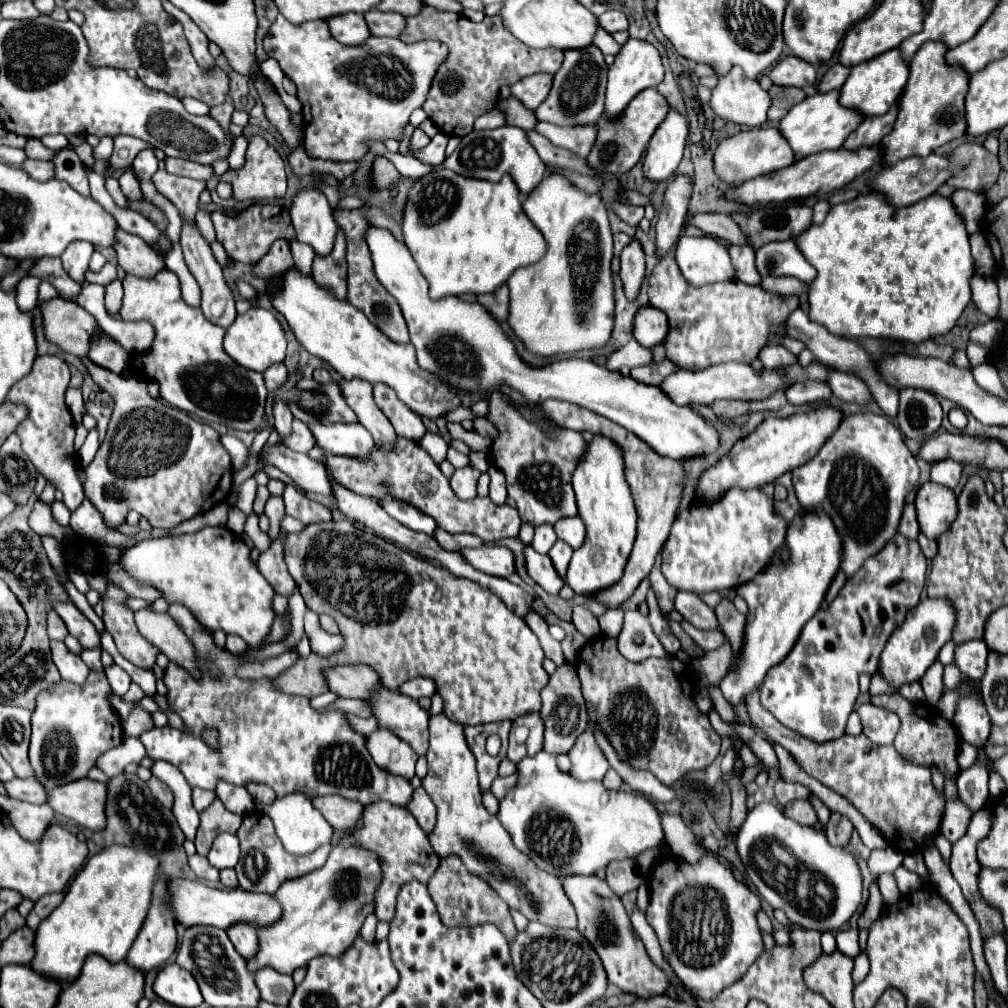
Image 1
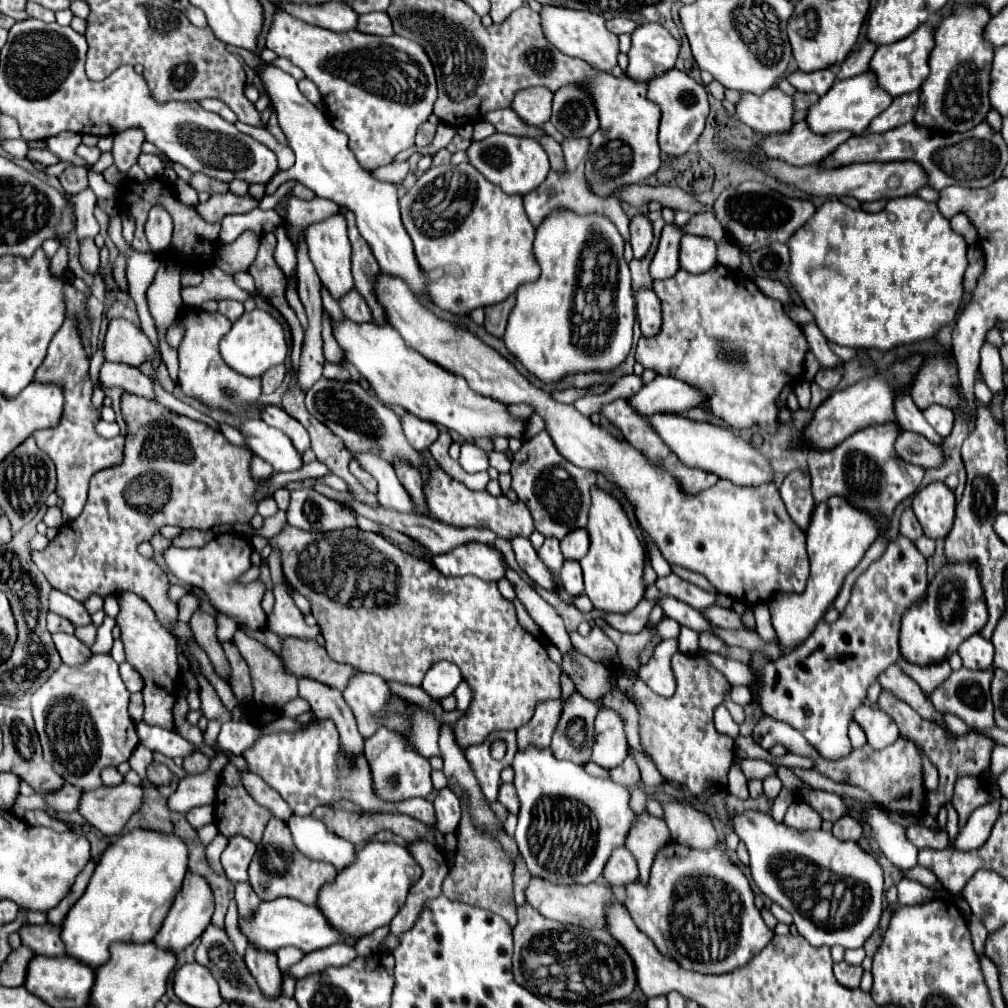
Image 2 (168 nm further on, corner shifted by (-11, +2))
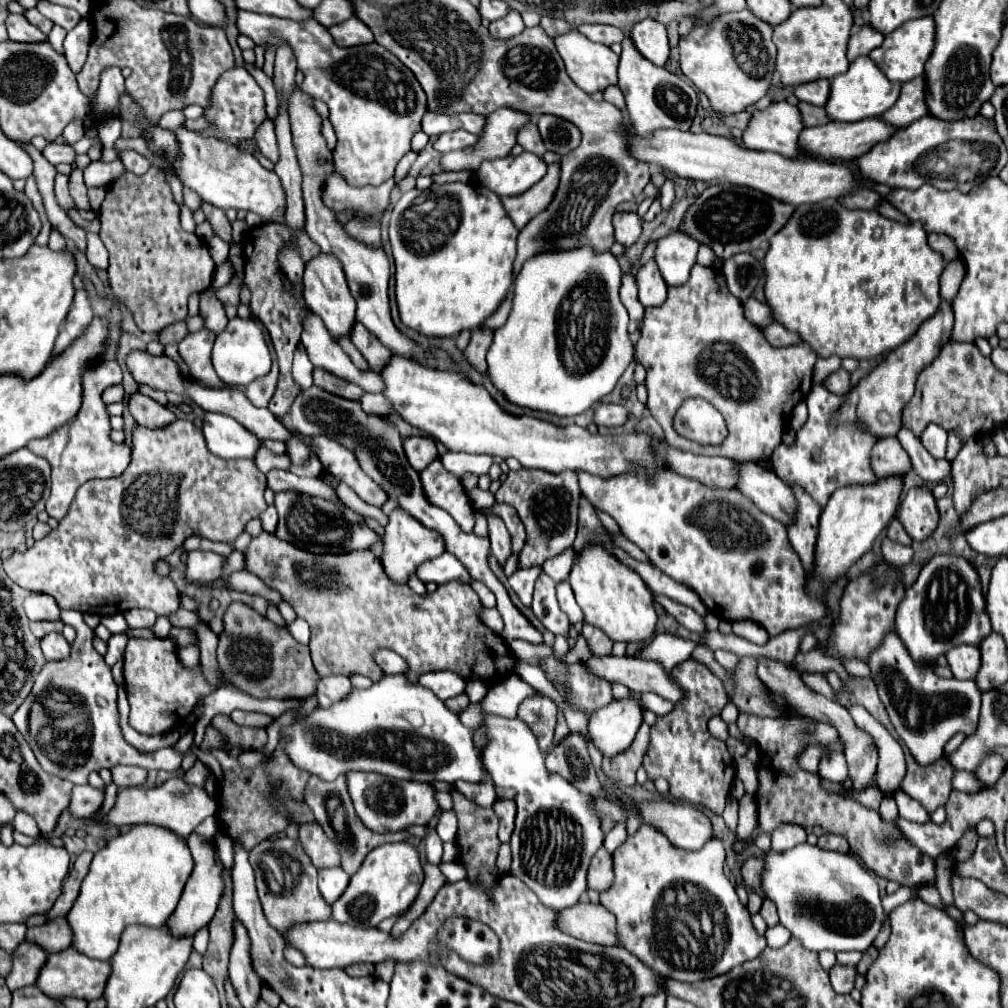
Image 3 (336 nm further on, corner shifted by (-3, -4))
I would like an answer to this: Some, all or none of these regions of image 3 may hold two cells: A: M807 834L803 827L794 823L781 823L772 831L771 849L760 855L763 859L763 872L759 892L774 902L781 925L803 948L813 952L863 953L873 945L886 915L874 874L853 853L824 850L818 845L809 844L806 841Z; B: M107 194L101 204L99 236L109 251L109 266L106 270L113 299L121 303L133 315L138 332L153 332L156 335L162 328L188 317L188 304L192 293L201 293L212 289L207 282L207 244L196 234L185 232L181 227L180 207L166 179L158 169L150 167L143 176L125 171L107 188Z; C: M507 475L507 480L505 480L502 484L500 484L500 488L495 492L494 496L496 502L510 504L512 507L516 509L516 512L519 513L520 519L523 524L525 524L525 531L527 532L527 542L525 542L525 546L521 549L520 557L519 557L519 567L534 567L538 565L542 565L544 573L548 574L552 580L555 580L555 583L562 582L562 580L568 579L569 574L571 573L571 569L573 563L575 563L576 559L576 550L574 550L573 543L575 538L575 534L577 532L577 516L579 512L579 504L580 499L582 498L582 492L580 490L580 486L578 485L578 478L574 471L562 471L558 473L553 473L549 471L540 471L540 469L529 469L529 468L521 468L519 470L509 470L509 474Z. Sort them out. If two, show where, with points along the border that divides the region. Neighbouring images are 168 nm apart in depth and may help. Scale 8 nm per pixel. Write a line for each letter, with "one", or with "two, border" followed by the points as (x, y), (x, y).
A: two, border (806, 841), (797, 843), (783, 851), (771, 849)
B: one
C: two, border (571, 547), (567, 547), (541, 564)

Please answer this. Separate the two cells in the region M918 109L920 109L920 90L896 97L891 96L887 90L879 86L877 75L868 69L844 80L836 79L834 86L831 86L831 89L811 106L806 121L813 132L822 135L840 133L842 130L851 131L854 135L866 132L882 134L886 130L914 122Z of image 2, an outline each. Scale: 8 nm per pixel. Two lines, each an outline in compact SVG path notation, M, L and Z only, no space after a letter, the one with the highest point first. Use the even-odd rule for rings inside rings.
M868 69L844 80L836 79L834 86L831 86L831 89L811 106L806 121L811 130L817 134L840 133L842 130L848 130L854 135L862 135L868 131L875 117L879 117L879 114L891 105L893 99L894 96L879 86L877 75Z
M920 90L901 94L891 101L891 105L868 127L867 132L882 134L903 124L914 122L916 112L920 109Z

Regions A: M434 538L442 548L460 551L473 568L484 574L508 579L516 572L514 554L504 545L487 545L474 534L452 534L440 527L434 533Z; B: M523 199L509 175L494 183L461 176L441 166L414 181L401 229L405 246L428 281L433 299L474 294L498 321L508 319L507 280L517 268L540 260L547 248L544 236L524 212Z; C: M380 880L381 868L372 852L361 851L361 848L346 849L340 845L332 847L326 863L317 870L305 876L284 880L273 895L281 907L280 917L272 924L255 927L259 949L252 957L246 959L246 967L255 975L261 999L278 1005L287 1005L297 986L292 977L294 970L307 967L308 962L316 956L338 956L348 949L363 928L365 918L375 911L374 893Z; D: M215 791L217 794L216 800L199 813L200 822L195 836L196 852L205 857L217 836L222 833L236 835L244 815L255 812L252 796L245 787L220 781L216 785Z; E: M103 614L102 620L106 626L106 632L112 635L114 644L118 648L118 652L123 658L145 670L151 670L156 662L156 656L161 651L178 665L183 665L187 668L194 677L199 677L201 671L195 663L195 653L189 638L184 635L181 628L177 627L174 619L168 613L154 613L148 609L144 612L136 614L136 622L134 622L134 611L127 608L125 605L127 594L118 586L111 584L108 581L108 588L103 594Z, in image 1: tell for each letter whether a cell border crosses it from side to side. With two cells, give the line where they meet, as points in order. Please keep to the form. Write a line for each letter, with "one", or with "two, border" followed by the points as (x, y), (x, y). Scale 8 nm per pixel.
A: two, border (485, 543), (480, 547), (464, 547), (458, 550)
B: two, border (506, 283), (501, 284), (493, 292), (476, 295)
C: two, border (255, 975), (263, 967), (272, 967), (277, 971), (291, 975)
D: two, border (217, 797), (228, 809), (243, 816)
E: two, border (135, 622), (139, 633), (159, 650)

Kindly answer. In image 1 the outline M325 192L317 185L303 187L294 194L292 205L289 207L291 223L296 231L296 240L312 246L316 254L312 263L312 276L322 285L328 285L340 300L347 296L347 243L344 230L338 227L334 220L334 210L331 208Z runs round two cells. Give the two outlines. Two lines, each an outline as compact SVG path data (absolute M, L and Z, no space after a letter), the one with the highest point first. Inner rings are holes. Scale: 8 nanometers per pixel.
M317 185L302 186L289 207L296 240L312 246L316 255L327 255L332 250L338 231L334 210L324 193Z
M338 227L333 248L327 255L316 255L312 263L312 276L322 285L328 285L340 300L347 296L347 243L344 230Z

